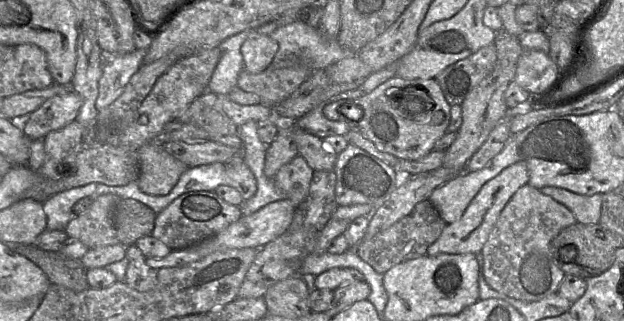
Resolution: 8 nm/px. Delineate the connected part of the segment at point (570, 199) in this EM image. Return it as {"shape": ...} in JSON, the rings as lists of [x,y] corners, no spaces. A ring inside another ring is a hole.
{"shape":[[[546,186],[540,191],[566,206],[582,224],[600,222],[603,194],[580,195],[569,190]]]}

